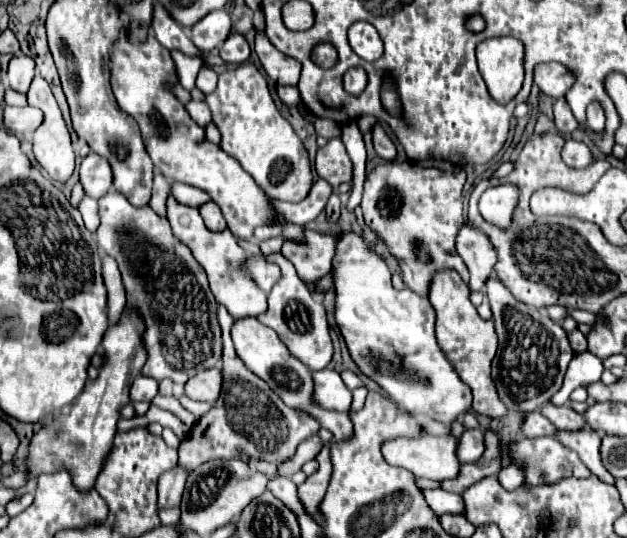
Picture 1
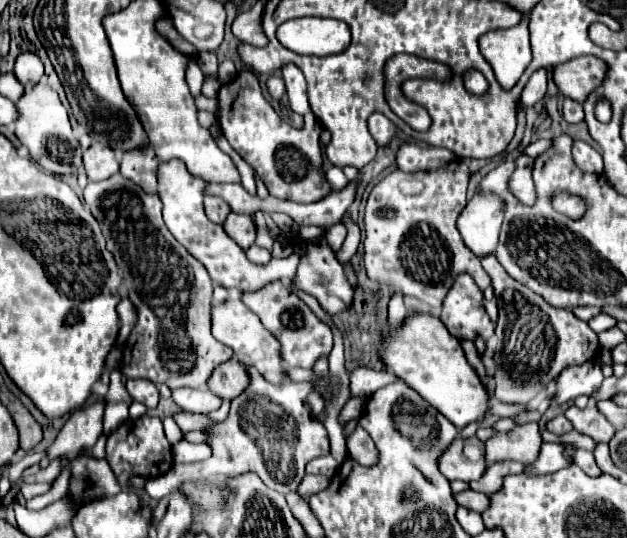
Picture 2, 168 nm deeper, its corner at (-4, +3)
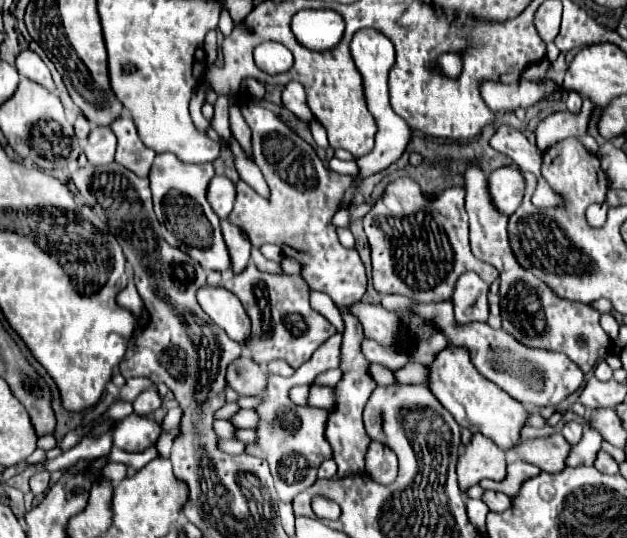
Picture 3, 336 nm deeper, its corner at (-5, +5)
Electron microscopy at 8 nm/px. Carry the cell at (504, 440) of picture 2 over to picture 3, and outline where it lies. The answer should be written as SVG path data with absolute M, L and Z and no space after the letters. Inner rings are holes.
M555 432L547 438L519 440L519 444L511 448L511 452L515 452L521 460L539 466L545 472L559 472L565 468L565 456L569 448L571 444L565 438L561 438L559 432Z

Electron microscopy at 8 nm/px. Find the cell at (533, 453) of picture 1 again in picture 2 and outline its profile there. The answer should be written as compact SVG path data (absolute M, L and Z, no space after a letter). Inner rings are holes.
M568 450L568 456L572 456L574 464L580 466L588 476L600 476L602 470L596 466L594 454L588 450Z

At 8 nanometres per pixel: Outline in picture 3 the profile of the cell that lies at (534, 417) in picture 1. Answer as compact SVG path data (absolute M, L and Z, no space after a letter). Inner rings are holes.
M575 420L565 422L563 428L561 428L561 434L563 434L563 438L565 438L567 442L577 444L579 438L581 438L581 434L583 434L583 424L579 424L579 422L575 422Z

